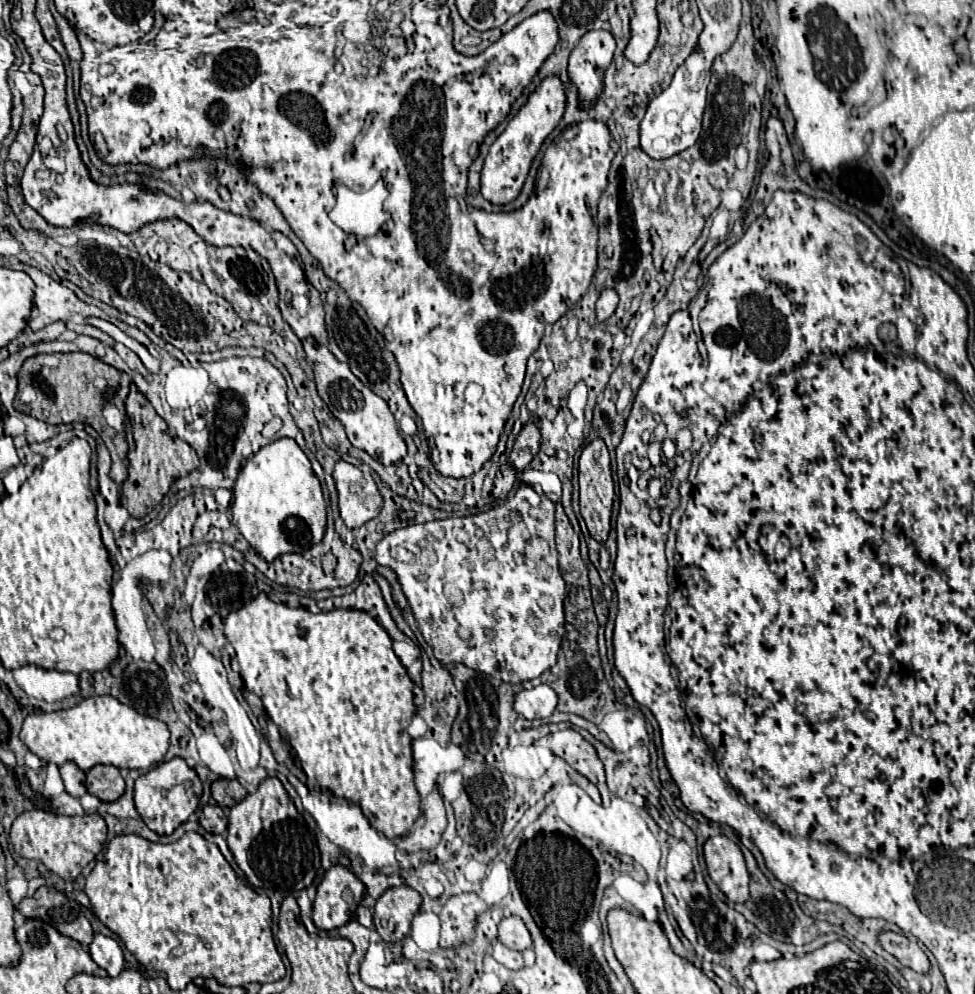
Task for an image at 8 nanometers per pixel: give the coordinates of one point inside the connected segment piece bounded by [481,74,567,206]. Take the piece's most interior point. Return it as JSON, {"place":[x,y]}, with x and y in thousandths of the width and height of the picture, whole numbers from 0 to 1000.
{"place":[520,165]}

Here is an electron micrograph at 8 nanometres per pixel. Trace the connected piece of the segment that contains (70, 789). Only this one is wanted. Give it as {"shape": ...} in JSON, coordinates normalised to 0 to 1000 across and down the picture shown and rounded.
{"shape":[[[67,767],[67,769],[61,773],[61,777],[63,777],[63,785],[65,785],[65,789],[67,789],[69,799],[81,803],[81,801],[85,801],[85,799],[89,797],[89,795],[87,795],[87,777],[81,775],[77,767]]]}

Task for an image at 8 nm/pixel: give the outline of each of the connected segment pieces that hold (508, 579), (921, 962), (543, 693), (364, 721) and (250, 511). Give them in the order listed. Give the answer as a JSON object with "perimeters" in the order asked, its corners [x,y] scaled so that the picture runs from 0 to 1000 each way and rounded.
{"perimeters":[[[[534,489],[528,495],[528,501],[504,511],[499,515],[487,517],[487,519],[477,519],[477,521],[458,521],[458,523],[446,523],[446,525],[438,525],[438,527],[428,527],[428,529],[417,529],[417,531],[409,531],[407,535],[401,535],[397,541],[393,541],[387,549],[387,565],[393,569],[399,569],[401,573],[405,573],[413,596],[417,600],[417,604],[422,606],[426,624],[430,628],[430,634],[436,642],[436,646],[440,648],[442,644],[442,652],[444,658],[450,666],[461,668],[461,666],[473,666],[489,676],[497,676],[506,682],[512,682],[516,686],[538,686],[538,684],[547,684],[553,678],[557,678],[559,674],[563,674],[569,664],[571,664],[571,656],[575,650],[575,642],[577,642],[577,602],[579,602],[581,588],[575,581],[573,575],[573,567],[571,567],[571,553],[569,553],[569,529],[567,529],[567,521],[569,521],[569,507],[561,501],[561,499],[553,499],[545,489]]],[[[902,938],[899,946],[926,972],[930,972],[938,978],[951,978],[953,976],[953,966],[951,966],[949,958],[938,948],[934,948],[930,942],[918,940],[918,938]]],[[[553,688],[553,690],[530,696],[528,706],[526,706],[528,716],[538,720],[541,724],[563,722],[567,718],[569,710],[571,710],[571,698],[561,688]]],[[[266,598],[259,606],[255,606],[253,610],[237,616],[231,622],[231,640],[233,644],[239,648],[245,670],[247,670],[247,682],[249,688],[255,696],[264,698],[276,718],[276,722],[280,724],[280,728],[286,732],[288,740],[301,751],[301,755],[305,757],[309,771],[313,777],[317,777],[317,771],[323,775],[323,783],[327,787],[329,793],[344,797],[344,801],[348,803],[356,803],[364,809],[370,811],[374,823],[378,825],[378,829],[393,837],[399,845],[407,845],[411,841],[415,841],[419,837],[419,833],[424,831],[424,827],[430,823],[432,815],[430,815],[430,799],[426,795],[424,789],[424,765],[422,765],[422,742],[417,738],[417,730],[426,718],[426,708],[424,708],[424,688],[422,682],[417,680],[415,670],[409,666],[409,662],[405,660],[403,652],[401,652],[401,642],[399,638],[376,618],[370,614],[339,614],[339,616],[327,616],[321,618],[313,612],[296,612],[292,608],[280,606],[276,604],[272,598]]],[[[282,443],[251,465],[239,489],[237,515],[239,527],[274,565],[292,555],[311,555],[331,541],[335,517],[331,493],[303,443]]]]}

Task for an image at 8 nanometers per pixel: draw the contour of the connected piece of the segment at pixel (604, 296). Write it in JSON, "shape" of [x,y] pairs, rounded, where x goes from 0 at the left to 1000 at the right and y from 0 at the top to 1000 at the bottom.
{"shape":[[[618,290],[614,294],[612,306],[610,306],[610,316],[612,316],[612,324],[621,324],[623,320],[629,318],[629,314],[633,312],[635,306],[635,298],[631,290]]]}

